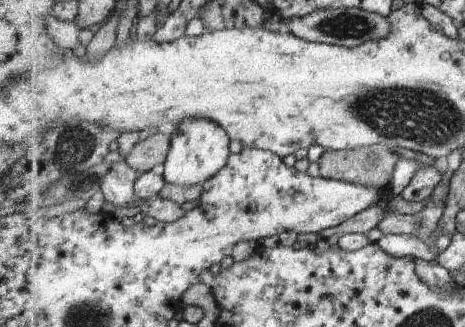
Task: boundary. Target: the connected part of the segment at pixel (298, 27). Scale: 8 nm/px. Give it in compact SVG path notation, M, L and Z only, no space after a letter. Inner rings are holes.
M359 7L328 8L315 10L304 17L290 18L284 27L299 38L314 43L329 43L353 48L373 39L379 40L389 36L392 24L388 17L361 10Z

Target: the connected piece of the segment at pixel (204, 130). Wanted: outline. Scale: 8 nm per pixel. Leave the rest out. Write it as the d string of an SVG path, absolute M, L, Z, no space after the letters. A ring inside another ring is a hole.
M195 117L194 119L185 119L179 126L170 131L171 142L168 159L164 164L164 177L167 182L175 183L178 185L194 185L204 184L212 176L215 176L228 164L228 158L231 157L231 150L229 150L229 144L231 144L232 138L229 133L217 122L203 118Z

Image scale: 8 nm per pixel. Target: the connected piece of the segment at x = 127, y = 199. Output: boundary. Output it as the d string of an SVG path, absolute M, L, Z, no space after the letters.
M125 160L113 164L101 183L102 194L106 200L119 207L133 205L136 196L136 184L139 174Z

